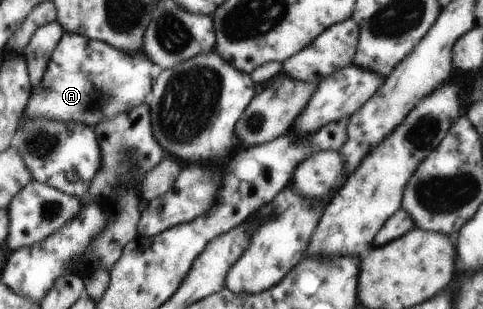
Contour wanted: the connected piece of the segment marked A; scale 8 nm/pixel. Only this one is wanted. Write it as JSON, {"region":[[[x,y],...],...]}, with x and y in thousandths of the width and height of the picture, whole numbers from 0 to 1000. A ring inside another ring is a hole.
{"region":[[[135,107],[108,175],[89,265],[66,291],[41,421],[50,414],[50,395],[77,382],[174,398],[197,414],[215,385],[238,382],[273,346],[296,340],[321,275],[313,249],[317,207],[296,165],[267,175],[182,117]]]}

